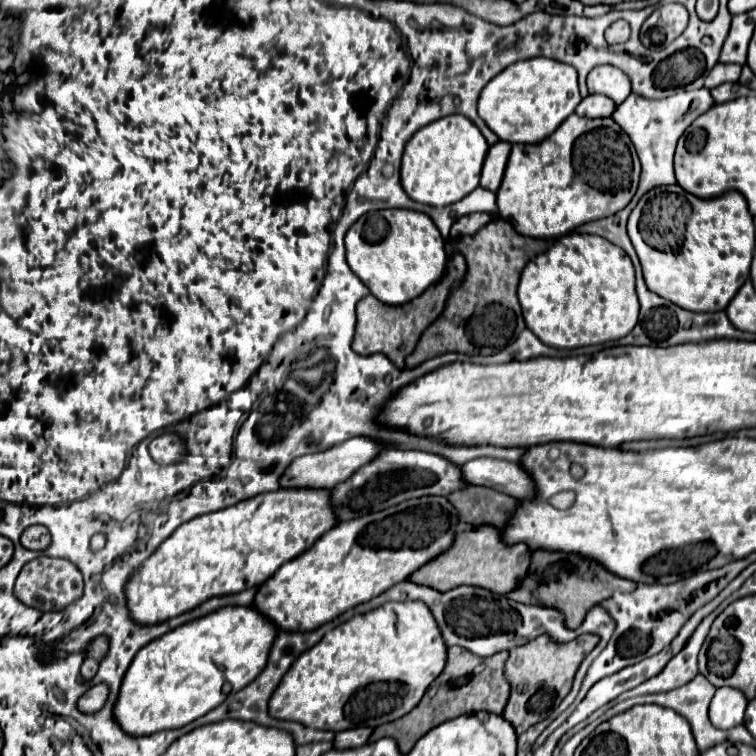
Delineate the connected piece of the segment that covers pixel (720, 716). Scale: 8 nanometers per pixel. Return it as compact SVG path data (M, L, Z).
M717 688L709 704L709 720L715 728L727 730L743 722L747 698L735 688Z

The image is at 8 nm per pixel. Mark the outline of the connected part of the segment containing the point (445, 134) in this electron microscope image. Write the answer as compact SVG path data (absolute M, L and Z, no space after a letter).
M451 114L417 130L405 144L401 158L401 186L415 202L449 206L479 186L481 166L489 146L479 128L461 114Z

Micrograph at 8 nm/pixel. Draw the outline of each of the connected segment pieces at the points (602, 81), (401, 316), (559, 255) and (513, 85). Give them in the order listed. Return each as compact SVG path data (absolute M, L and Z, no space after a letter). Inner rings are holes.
M597 66L587 76L587 88L591 94L609 96L615 104L621 104L629 96L629 78L615 66Z
M455 254L449 264L447 264L447 274L441 282L433 284L431 288L427 288L421 296L417 296L415 300L401 304L401 306L389 306L379 302L375 296L367 294L363 300L359 300L357 304L357 328L355 328L355 338L351 348L361 354L361 356L369 356L369 354L385 354L389 360L393 360L393 364L397 368L405 368L405 358L413 352L419 336L423 334L423 330L443 312L445 300L451 292L451 288L455 284L459 284L459 280L463 278L465 272L465 260L463 256Z
M567 234L555 242L553 248L531 260L517 290L527 328L547 346L579 348L589 344L613 342L627 336L639 314L639 300L635 294L635 270L631 258L615 244L591 234Z
M529 58L515 62L507 66L503 72L499 72L483 90L479 96L479 116L485 120L485 124L499 136L499 140L505 142L521 142L521 144L537 144L543 138L547 138L555 128L575 112L575 106L581 102L579 88L577 88L577 72L573 66L551 60L551 58Z

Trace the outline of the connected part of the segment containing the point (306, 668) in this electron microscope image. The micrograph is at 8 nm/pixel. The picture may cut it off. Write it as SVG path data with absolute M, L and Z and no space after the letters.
M387 602L367 614L357 614L327 632L319 644L295 660L269 700L269 716L299 722L317 730L349 730L357 726L379 726L411 712L423 698L429 682L439 676L447 660L447 646L439 636L429 608L423 602Z

